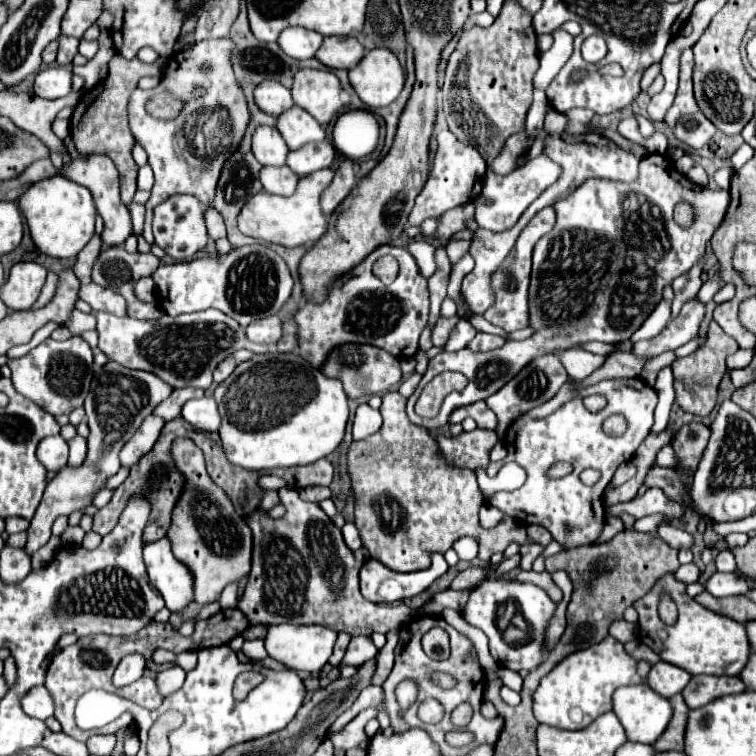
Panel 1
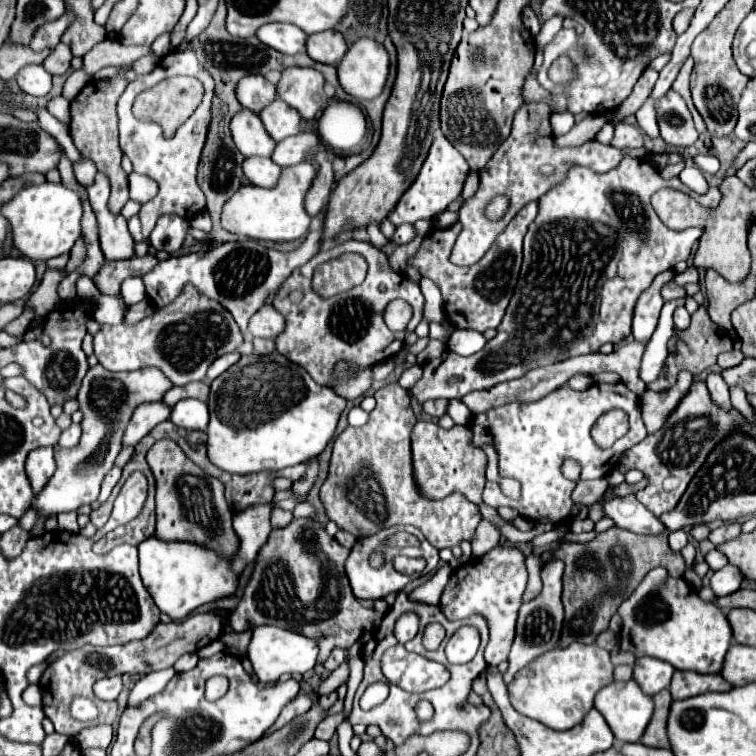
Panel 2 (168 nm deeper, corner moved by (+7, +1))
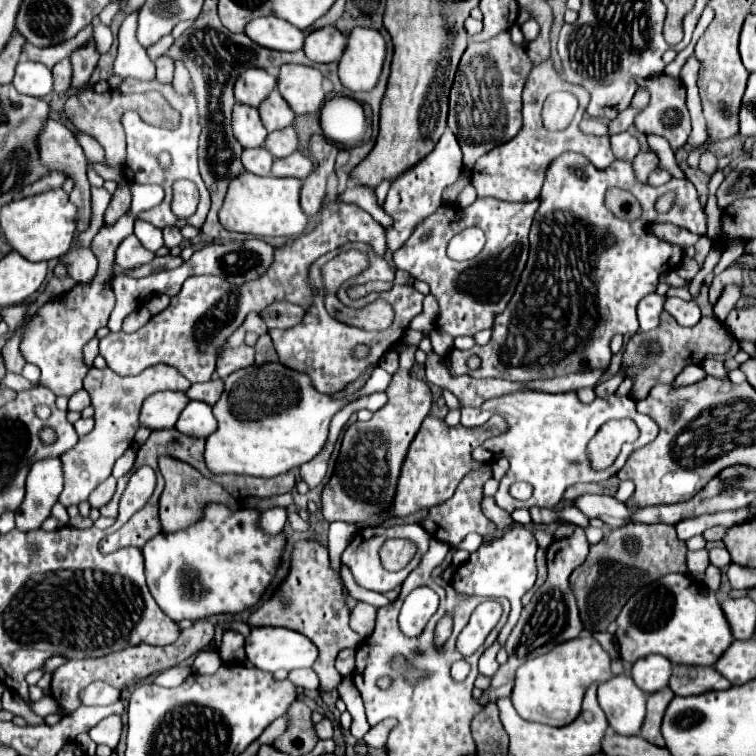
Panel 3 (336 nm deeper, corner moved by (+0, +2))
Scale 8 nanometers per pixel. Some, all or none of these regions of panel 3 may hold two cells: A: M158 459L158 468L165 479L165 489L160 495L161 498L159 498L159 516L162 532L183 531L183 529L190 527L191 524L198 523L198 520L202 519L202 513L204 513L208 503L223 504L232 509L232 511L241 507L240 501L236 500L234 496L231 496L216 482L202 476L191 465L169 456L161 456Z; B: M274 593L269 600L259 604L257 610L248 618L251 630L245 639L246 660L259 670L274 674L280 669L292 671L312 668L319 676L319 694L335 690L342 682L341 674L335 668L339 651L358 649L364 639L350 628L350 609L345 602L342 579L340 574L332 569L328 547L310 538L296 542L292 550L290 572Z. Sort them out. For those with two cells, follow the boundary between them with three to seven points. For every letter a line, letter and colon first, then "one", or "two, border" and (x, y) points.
A: one
B: two, border (251, 627), (258, 625), (281, 626), (289, 627), (302, 633), (317, 649), (312, 667)

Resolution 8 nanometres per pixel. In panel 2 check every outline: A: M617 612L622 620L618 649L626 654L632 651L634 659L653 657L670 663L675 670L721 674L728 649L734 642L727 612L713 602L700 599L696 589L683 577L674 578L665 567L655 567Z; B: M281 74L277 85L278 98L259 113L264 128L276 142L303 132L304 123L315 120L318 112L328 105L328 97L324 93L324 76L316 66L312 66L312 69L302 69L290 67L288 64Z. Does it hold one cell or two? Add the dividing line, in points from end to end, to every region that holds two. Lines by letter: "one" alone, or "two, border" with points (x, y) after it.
A: one
B: two, border (278, 98), (289, 104), (304, 122)

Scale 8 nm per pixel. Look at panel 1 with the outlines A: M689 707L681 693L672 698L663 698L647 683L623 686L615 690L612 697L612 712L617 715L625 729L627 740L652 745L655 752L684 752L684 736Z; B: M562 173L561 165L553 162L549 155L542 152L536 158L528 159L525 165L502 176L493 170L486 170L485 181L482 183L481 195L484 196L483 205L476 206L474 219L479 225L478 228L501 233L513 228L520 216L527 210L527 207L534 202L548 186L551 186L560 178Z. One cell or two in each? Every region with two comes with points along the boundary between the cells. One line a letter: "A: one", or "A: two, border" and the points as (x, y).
A: two, border (668, 698), (672, 708), (671, 717), (652, 745)
B: one

